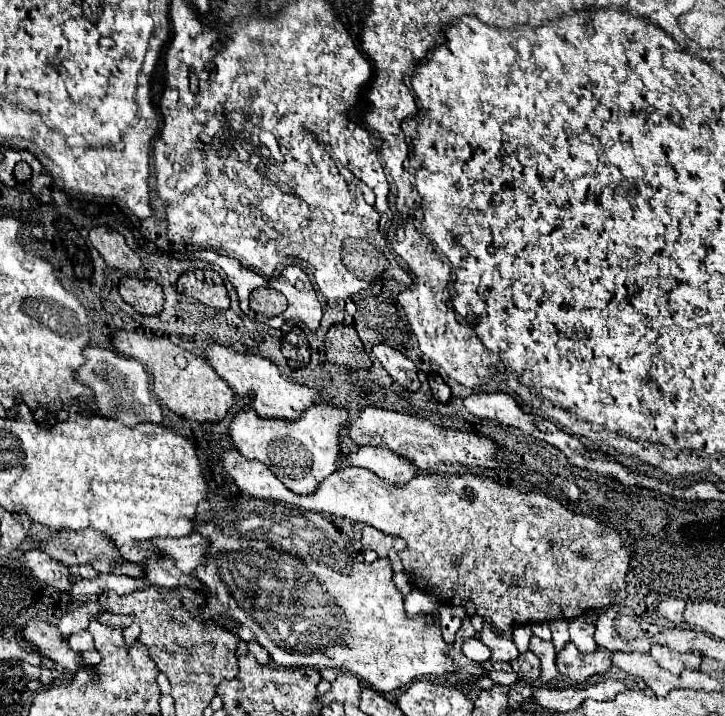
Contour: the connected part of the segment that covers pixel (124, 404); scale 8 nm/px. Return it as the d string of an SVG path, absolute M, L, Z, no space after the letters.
M86 347L84 349L86 363L78 369L74 379L78 383L84 383L94 393L94 405L96 413L106 419L122 421L128 427L136 427L138 423L160 423L162 421L162 409L160 403L156 403L150 387L150 373L140 365L136 359L128 359L112 349L102 347Z

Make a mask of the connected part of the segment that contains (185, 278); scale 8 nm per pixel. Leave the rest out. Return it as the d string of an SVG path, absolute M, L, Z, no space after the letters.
M204 269L204 271L186 271L178 277L178 293L184 297L192 297L204 305L210 307L230 307L230 297L226 291L226 285L222 281L222 277L212 271L212 269Z

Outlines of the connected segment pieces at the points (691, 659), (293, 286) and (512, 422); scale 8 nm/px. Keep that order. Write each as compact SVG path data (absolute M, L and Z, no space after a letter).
M652 645L650 655L660 667L668 669L672 675L680 675L682 669L698 669L700 667L700 653L696 653L696 651L678 653L678 651L668 649L666 645Z
M286 267L282 273L290 273L290 285L286 283L286 287L278 289L288 299L288 311L284 317L300 319L310 331L316 331L320 325L316 321L322 319L322 305L312 289L312 283L306 279L306 273L302 269Z
M480 391L464 399L464 407L480 417L480 419L492 419L505 426L518 428L530 435L536 435L538 430L534 416L528 414L516 399L506 391Z

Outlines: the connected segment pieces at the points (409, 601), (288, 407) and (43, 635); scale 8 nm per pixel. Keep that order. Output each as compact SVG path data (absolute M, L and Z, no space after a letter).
M412 589L406 597L404 597L404 611L406 611L406 617L414 617L416 613L436 613L440 601L436 601L434 597L418 591L418 589Z
M212 345L206 349L204 359L214 367L214 371L234 389L240 393L244 403L248 403L260 417L278 417L278 419L298 420L302 412L308 409L312 403L318 401L320 391L298 385L292 381L286 381L270 359L262 355L250 355L250 353L238 353L228 347Z
M30 619L22 627L22 637L24 637L24 641L34 643L44 657L60 663L70 673L74 673L80 667L86 667L80 661L80 655L74 653L68 647L68 643L62 639L62 635L60 635L60 631L58 631L56 625L44 623L40 619Z

